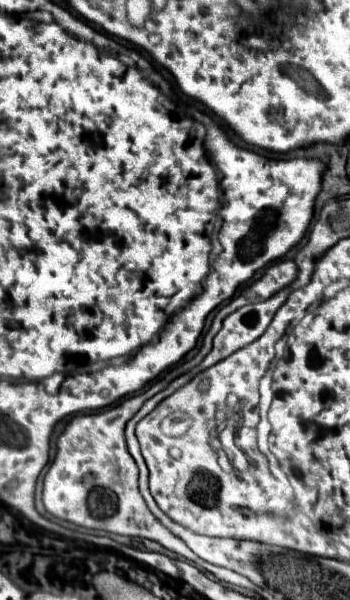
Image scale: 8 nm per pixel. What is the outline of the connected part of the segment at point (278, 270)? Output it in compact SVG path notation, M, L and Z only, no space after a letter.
M277 260L275 264L271 264L271 266L267 268L267 272L265 272L257 282L253 282L251 286L247 286L247 288L241 292L239 298L231 300L225 308L221 308L221 310L217 312L217 316L215 316L215 320L213 320L213 326L211 326L211 330L209 330L207 336L205 336L205 346L203 346L201 352L195 356L195 360L191 360L191 362L187 362L187 364L183 366L183 370L189 370L191 366L199 364L199 362L203 360L203 356L211 350L211 340L213 340L213 336L219 332L221 322L229 316L229 312L233 312L233 310L237 310L237 308L241 308L241 306L245 306L245 304L255 304L255 302L261 302L261 300L271 298L273 294L277 294L279 290L283 290L285 286L289 286L295 278L297 278L297 266L293 264L293 260Z

